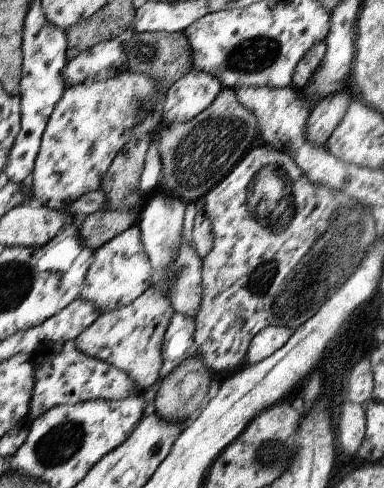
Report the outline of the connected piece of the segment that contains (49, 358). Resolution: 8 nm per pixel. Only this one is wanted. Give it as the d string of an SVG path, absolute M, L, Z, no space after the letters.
M63 341L54 345L42 345L42 349L34 352L34 393L30 403L30 417L36 420L40 415L61 404L76 404L84 401L104 399L120 401L128 395L138 394L136 383L104 359L82 355L76 351L74 341Z

